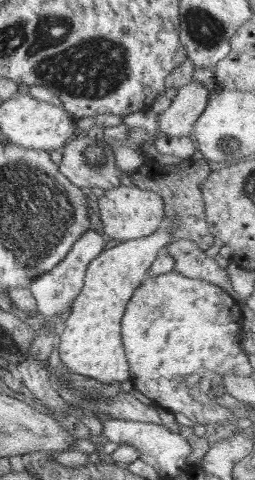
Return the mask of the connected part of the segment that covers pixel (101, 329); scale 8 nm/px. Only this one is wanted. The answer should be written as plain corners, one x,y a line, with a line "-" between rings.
176,222
163,224
148,237
110,244
88,264
83,288
75,297
59,334
59,355
65,369
109,386
130,379
120,322
129,299
148,277
149,267
155,258
175,240
172,232
176,226

